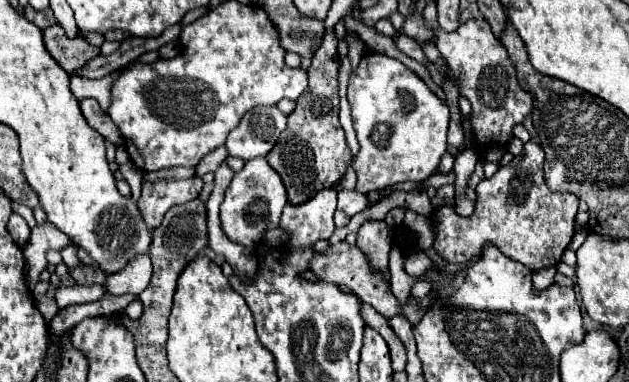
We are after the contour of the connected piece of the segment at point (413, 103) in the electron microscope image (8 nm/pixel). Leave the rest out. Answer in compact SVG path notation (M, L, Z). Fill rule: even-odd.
M366 53L360 65L350 75L348 103L352 109L356 139L360 143L360 151L352 161L352 169L356 171L356 191L366 195L372 191L380 191L384 187L398 185L402 181L422 183L434 173L434 169L440 163L440 157L446 153L450 111L414 71L410 71L404 63L388 55Z

